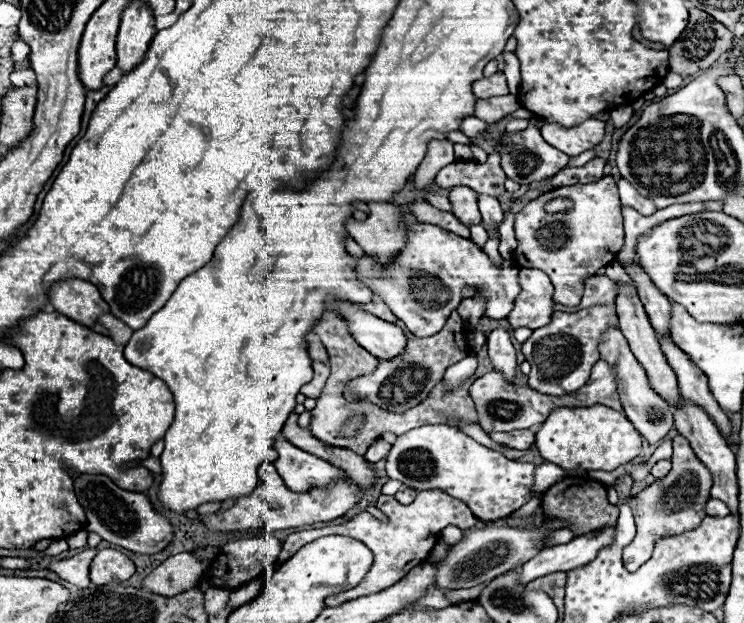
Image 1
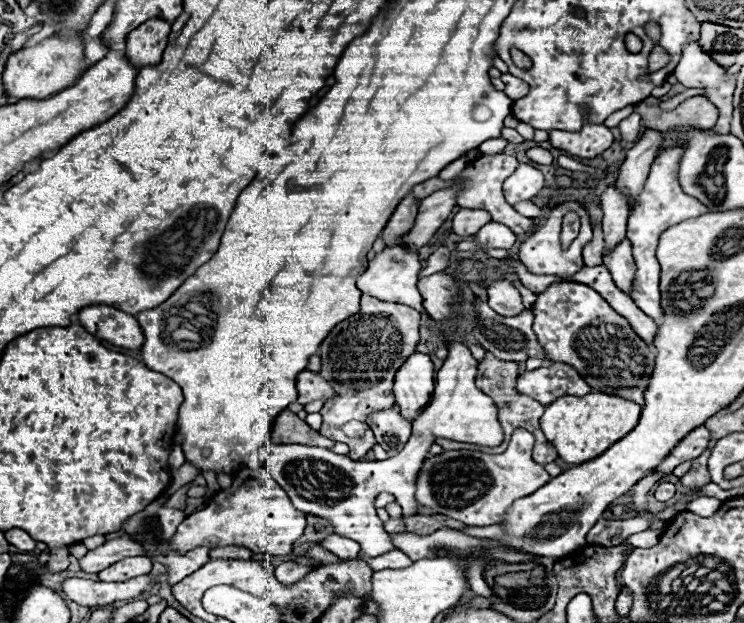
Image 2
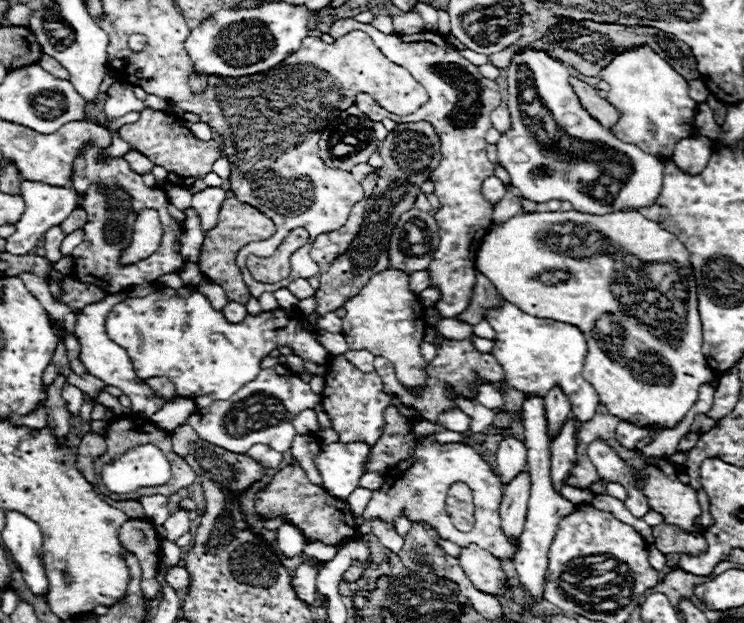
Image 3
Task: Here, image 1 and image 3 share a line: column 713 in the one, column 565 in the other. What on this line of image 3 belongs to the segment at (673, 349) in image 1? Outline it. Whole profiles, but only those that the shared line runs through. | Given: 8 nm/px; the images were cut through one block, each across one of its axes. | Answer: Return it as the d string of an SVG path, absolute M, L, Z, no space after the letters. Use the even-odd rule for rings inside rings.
M554 386L546 396L546 418L548 418L548 432L554 438L560 430L560 424L564 424L564 420L572 414L570 412L570 402L566 398L566 394L562 392L560 386Z

